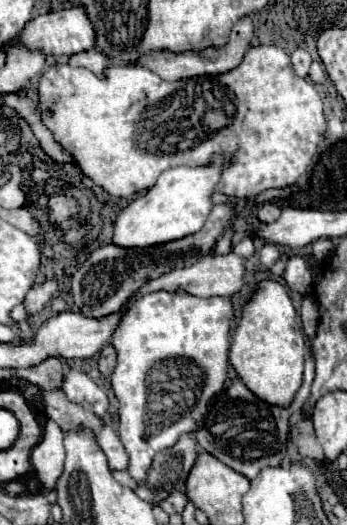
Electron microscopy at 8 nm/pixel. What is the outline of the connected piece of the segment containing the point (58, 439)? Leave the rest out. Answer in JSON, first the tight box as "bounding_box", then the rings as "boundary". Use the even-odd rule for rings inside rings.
{"bounding_box":[32,420,66,492],"boundary":[[[48,420],[44,426],[42,442],[32,450],[32,466],[36,470],[38,482],[44,486],[44,492],[54,490],[56,480],[64,470],[66,452],[64,452],[62,440],[64,440],[64,434],[60,426]]]}

